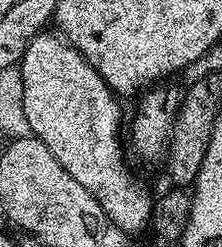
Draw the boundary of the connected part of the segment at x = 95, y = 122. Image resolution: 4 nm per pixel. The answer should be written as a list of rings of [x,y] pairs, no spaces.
[[[42,33],[36,35],[35,38],[27,45],[27,53],[23,53],[19,64],[23,79],[23,113],[26,114],[26,121],[30,125],[32,138],[43,141],[47,145],[47,149],[51,149],[51,154],[55,157],[55,161],[59,161],[59,165],[63,165],[63,169],[67,169],[67,173],[71,173],[71,177],[75,177],[75,181],[79,181],[79,185],[83,185],[83,189],[87,189],[87,193],[91,193],[95,197],[95,201],[99,201],[99,205],[105,210],[105,218],[110,224],[113,223],[121,231],[141,231],[150,226],[153,218],[153,209],[155,206],[154,196],[149,196],[148,191],[127,171],[126,165],[123,163],[123,153],[119,150],[119,135],[123,133],[123,123],[121,127],[121,107],[118,96],[103,81],[103,77],[99,77],[99,73],[83,56],[77,52],[70,43],[68,43],[60,34]]]

